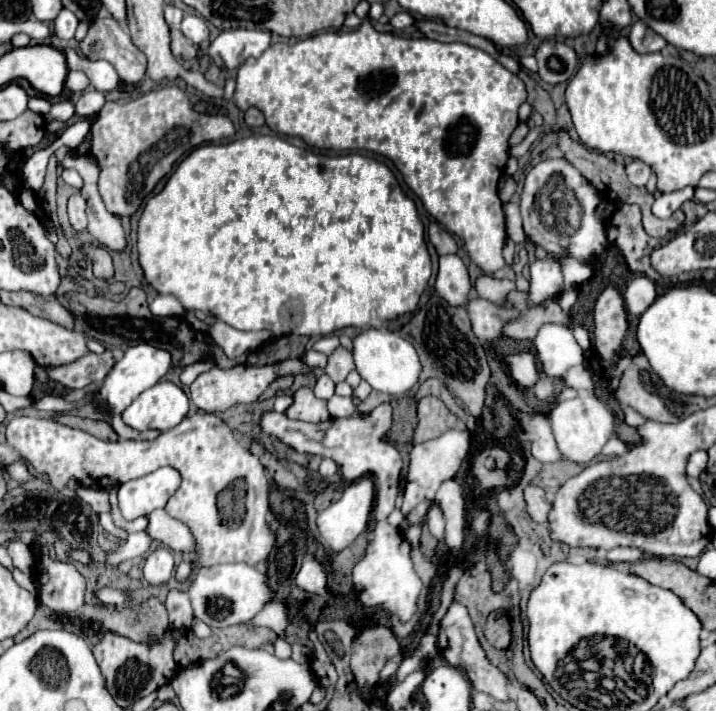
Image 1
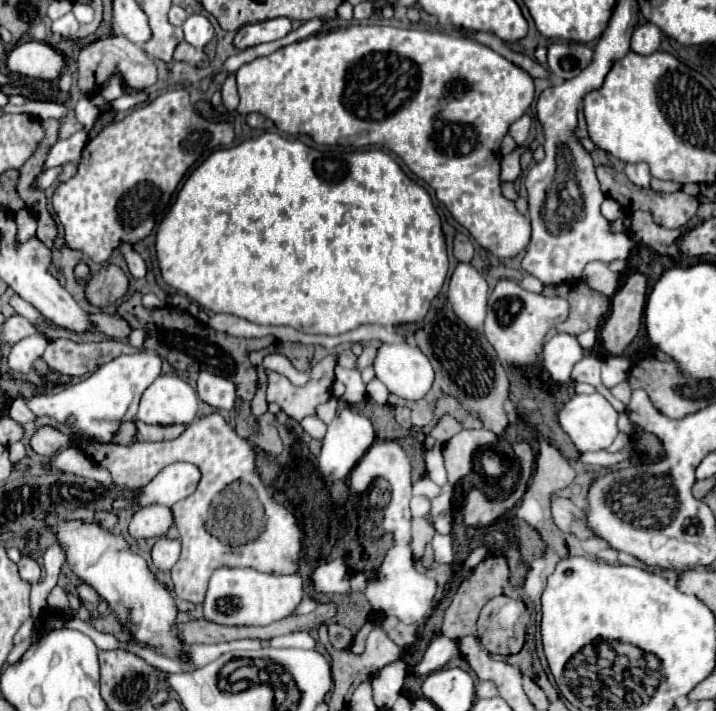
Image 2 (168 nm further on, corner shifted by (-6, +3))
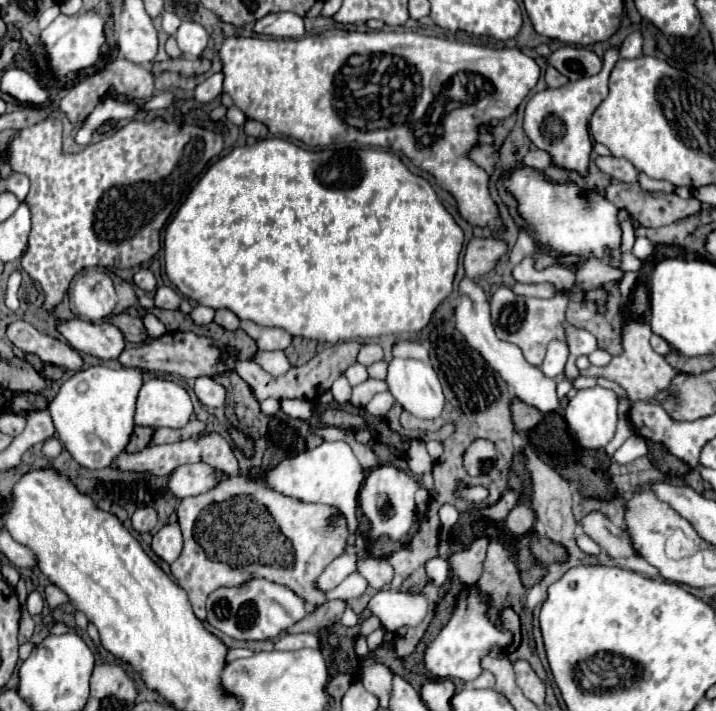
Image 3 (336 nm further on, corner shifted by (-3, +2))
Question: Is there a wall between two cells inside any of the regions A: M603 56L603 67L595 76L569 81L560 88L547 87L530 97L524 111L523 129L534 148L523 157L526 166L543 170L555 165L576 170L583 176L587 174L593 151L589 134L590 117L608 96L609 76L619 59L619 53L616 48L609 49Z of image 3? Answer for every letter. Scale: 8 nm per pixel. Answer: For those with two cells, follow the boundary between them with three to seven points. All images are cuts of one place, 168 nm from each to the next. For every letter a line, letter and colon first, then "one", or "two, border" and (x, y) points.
A: two, border (534, 148), (546, 151), (551, 157), (553, 164)

